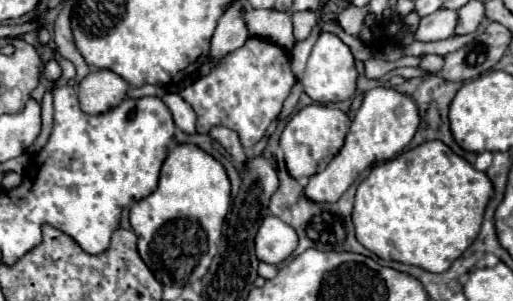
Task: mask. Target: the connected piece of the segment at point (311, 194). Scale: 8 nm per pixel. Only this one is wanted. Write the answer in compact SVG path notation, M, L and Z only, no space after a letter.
M383 86L369 90L363 96L359 110L355 112L343 148L323 172L309 178L309 184L305 186L305 198L309 198L311 202L337 202L337 198L341 198L341 194L357 180L357 176L365 168L369 168L375 162L391 160L399 152L403 152L403 148L413 140L417 126L419 112L411 96L399 94L393 88Z

